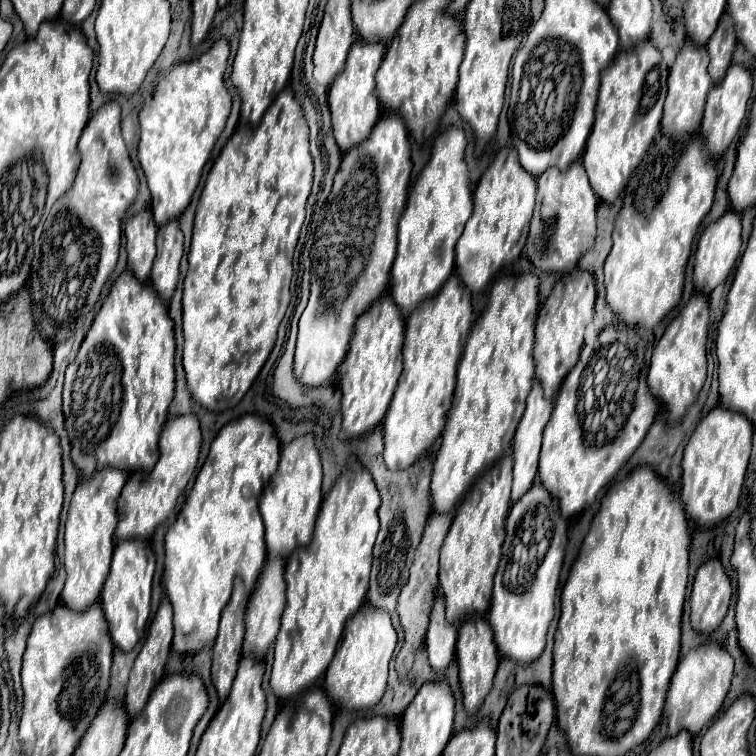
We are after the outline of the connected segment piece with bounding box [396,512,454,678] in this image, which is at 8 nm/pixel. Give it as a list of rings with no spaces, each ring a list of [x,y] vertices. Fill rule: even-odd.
[[[432,512],[430,514],[430,518],[426,522],[426,528],[424,528],[422,542],[416,548],[414,564],[410,568],[410,578],[408,578],[406,586],[402,588],[402,592],[398,596],[398,614],[400,614],[400,624],[402,624],[404,636],[406,636],[404,646],[402,646],[402,650],[400,650],[398,658],[396,658],[396,672],[402,678],[408,674],[408,670],[412,666],[412,658],[414,658],[416,648],[420,648],[422,642],[424,642],[424,630],[428,628],[428,614],[430,614],[432,602],[434,602],[436,592],[438,592],[438,552],[440,552],[440,546],[442,546],[444,538],[446,538],[446,532],[448,532],[448,528],[452,524],[452,518],[454,518],[452,512],[444,512],[444,514]]]

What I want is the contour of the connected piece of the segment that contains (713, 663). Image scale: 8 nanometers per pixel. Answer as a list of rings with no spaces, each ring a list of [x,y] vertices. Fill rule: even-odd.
[[[716,642],[702,644],[680,658],[678,668],[670,682],[668,696],[666,696],[666,716],[668,716],[670,736],[678,734],[680,730],[698,734],[702,730],[702,726],[708,724],[716,716],[716,712],[720,710],[720,706],[726,698],[726,692],[730,688],[732,668],[734,668],[732,656],[726,652],[724,646],[720,646]]]

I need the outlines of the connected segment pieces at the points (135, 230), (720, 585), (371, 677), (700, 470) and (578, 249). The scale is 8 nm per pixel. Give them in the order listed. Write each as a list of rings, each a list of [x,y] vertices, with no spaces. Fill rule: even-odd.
[[[148,208],[140,210],[134,214],[126,226],[124,226],[124,236],[126,236],[126,252],[128,252],[128,268],[136,274],[140,282],[148,280],[152,260],[156,256],[156,224],[152,220],[152,212]]]
[[[720,560],[704,562],[694,578],[690,594],[690,620],[696,632],[712,632],[726,616],[732,598],[730,578]]]
[[[364,604],[346,622],[342,640],[326,670],[324,684],[332,702],[342,710],[360,710],[378,704],[386,690],[388,662],[392,658],[394,648],[396,648],[396,630],[392,628],[390,614],[370,604]]]
[[[722,406],[710,410],[692,432],[682,458],[682,502],[698,526],[718,524],[736,510],[752,450],[752,432],[748,418]]]
[[[576,160],[568,170],[560,172],[550,168],[536,178],[540,216],[534,216],[530,222],[530,244],[534,248],[530,260],[536,268],[548,272],[570,272],[578,258],[592,246],[596,234],[596,206],[598,198],[594,196],[590,182],[584,174],[582,160]]]

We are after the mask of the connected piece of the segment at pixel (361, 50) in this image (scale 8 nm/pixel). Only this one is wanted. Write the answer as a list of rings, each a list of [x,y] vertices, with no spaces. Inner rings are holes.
[[[358,40],[352,44],[346,66],[344,70],[336,76],[336,80],[330,86],[328,92],[328,104],[332,112],[332,128],[334,128],[334,138],[340,150],[350,150],[356,146],[356,142],[362,142],[368,138],[368,130],[376,124],[376,118],[380,118],[380,102],[374,94],[374,74],[380,68],[380,62],[384,58],[386,44],[384,42],[364,42]]]

